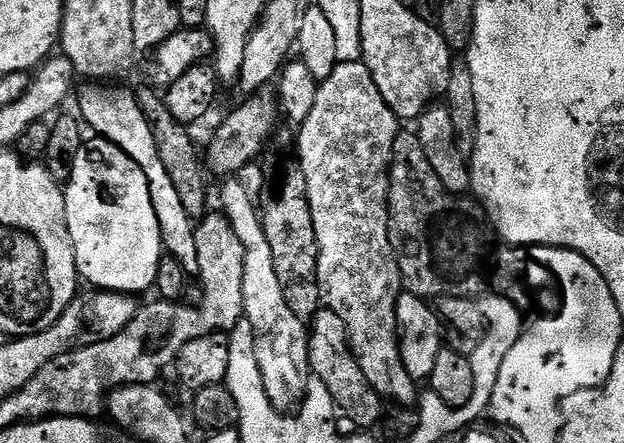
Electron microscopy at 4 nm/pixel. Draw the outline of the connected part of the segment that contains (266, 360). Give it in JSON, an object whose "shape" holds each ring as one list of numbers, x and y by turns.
{"shape":[[239,183,225,184,223,207,231,228,243,246,243,313,255,338,255,356,261,369,263,391,276,409,294,408,302,404,313,378,307,348,308,328,304,320,293,313,289,301,285,301,285,293,281,293,281,281,277,281,277,269,273,269,273,253,269,250,269,241,263,232,263,221,252,192,250,195]]}

